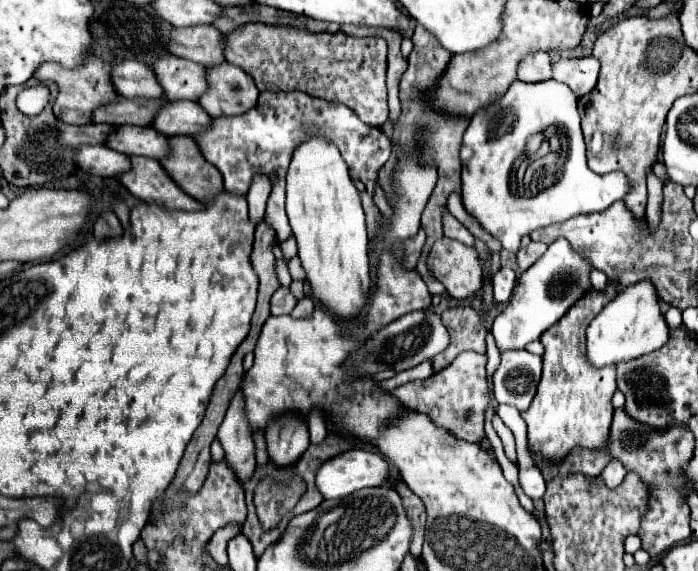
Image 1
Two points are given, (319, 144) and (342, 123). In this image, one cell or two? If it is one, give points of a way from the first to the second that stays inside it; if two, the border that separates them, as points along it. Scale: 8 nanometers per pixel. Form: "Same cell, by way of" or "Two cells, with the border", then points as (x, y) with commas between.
Two cells, with the border (293, 153), (306, 139), (308, 132), (319, 132), (320, 134), (325, 134), (337, 145), (344, 160)

